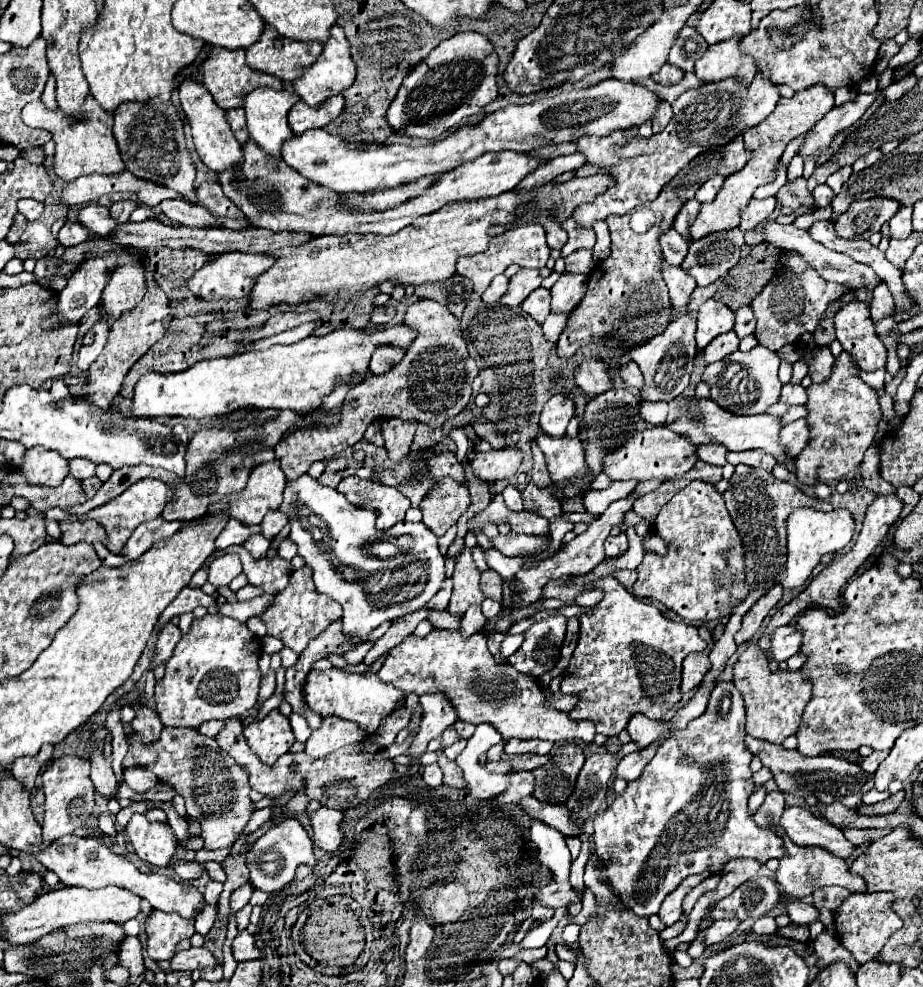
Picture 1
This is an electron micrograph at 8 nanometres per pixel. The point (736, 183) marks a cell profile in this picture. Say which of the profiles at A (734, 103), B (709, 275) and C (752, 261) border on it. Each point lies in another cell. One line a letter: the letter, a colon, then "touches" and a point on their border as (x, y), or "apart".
A: touches (762, 120)
B: touches (714, 232)
C: apart

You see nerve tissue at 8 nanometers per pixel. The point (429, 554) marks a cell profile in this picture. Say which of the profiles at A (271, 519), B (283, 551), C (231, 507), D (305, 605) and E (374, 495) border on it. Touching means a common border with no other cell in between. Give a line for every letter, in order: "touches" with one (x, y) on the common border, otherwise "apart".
A: touches (285, 514)
B: touches (295, 544)
C: touches (282, 496)
D: touches (322, 592)
E: touches (369, 510)

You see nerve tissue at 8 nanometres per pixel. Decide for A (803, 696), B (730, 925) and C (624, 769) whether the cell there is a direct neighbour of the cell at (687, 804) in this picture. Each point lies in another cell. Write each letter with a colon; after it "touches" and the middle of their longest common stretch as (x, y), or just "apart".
A: touches (743, 705)
B: apart
C: touches (647, 765)

